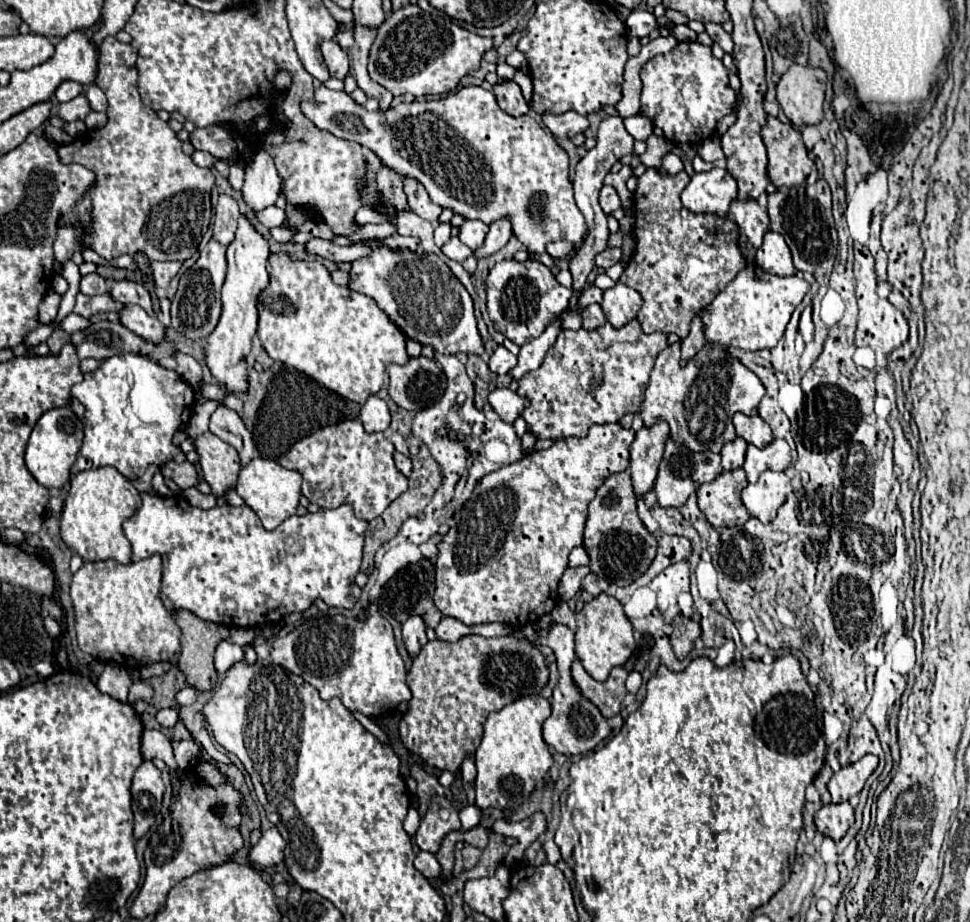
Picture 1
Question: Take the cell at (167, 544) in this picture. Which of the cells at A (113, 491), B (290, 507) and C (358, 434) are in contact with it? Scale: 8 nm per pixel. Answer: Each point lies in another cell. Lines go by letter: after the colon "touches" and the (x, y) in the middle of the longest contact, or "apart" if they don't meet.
A: touches (124, 531)
B: touches (262, 523)
C: touches (350, 506)

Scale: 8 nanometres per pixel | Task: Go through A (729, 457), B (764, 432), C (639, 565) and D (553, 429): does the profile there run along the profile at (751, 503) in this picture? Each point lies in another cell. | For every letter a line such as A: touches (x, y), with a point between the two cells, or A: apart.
A: apart
B: apart
C: apart
D: apart

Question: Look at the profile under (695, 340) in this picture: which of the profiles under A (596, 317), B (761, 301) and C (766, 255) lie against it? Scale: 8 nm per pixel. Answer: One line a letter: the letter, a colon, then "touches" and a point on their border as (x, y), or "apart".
A: apart
B: touches (703, 324)
C: apart

